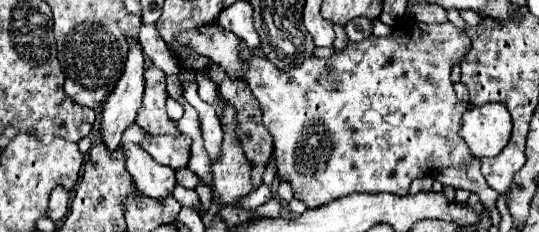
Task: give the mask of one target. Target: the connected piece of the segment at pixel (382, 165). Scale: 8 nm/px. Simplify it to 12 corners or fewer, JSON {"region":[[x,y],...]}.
{"region":[[452,22],[286,72],[220,24],[308,208],[462,166]]}

